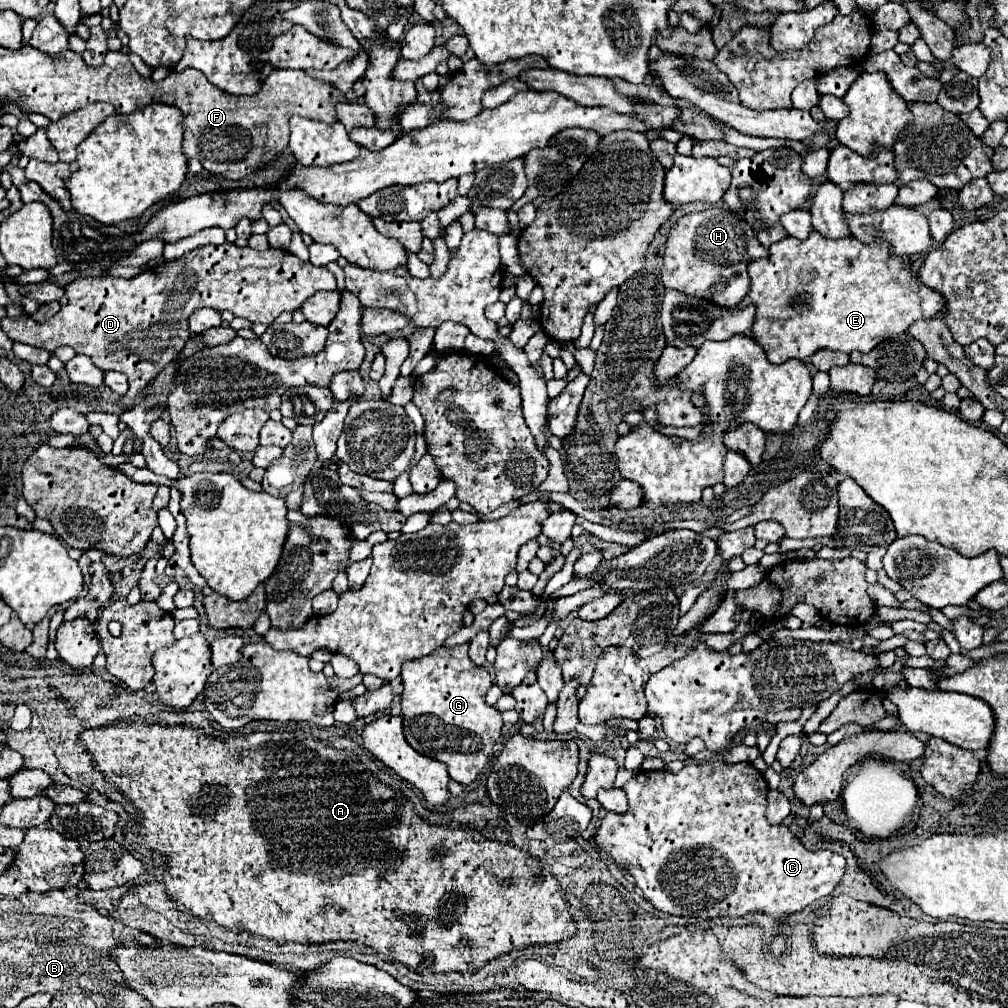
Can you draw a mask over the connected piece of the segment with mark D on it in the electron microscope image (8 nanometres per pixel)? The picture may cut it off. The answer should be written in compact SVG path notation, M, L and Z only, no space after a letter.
M221 243L221 245L203 245L177 261L167 261L153 269L143 271L133 279L123 277L85 277L75 279L65 287L69 303L61 307L61 311L45 321L43 325L37 323L33 317L5 317L1 319L1 329L7 333L11 341L19 341L31 347L41 347L53 353L57 347L69 345L77 353L91 357L91 361L101 371L121 371L129 377L129 391L117 401L121 409L131 409L135 397L151 383L151 379L161 373L185 347L189 341L187 319L193 311L201 307L211 307L217 311L229 309L235 317L249 319L251 323L271 325L283 311L299 309L313 293L317 291L333 291L335 277L325 267L315 267L303 263L299 257L291 255L283 249L269 247L267 251L255 251L251 247L237 247L235 243Z

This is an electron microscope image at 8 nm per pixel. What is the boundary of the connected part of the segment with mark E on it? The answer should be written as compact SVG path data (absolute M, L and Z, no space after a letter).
M813 231L805 241L787 237L773 243L769 253L769 257L749 263L751 287L739 307L755 305L755 323L749 337L763 347L771 363L785 363L789 359L809 361L819 349L841 351L847 355L851 351L869 353L887 337L907 331L913 321L931 319L941 311L945 301L941 293L925 287L911 275L911 267L905 267L907 257L889 257L889 247L881 245L881 241L877 241L877 245L865 245L855 237L833 241Z

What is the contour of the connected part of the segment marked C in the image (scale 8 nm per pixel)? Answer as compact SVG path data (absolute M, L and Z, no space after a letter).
M707 761L707 763L691 763L685 765L679 773L669 773L669 771L639 771L635 777L631 777L625 785L623 791L629 801L629 809L625 815L605 815L601 821L601 827L595 835L595 845L597 849L605 851L621 869L625 869L629 875L635 879L635 887L643 893L643 899L647 899L655 909L669 913L669 915L681 915L681 917L701 917L701 919L713 919L713 917L725 917L725 915L747 915L753 911L763 911L771 915L775 921L781 921L787 915L793 915L797 911L803 911L807 905L813 901L827 897L833 893L835 885L845 873L845 859L837 853L831 851L809 851L803 847L803 843L791 833L789 827L785 825L771 825L765 817L765 807L767 807L767 781L763 773L759 773L753 763L740 762L726 764L721 761Z

